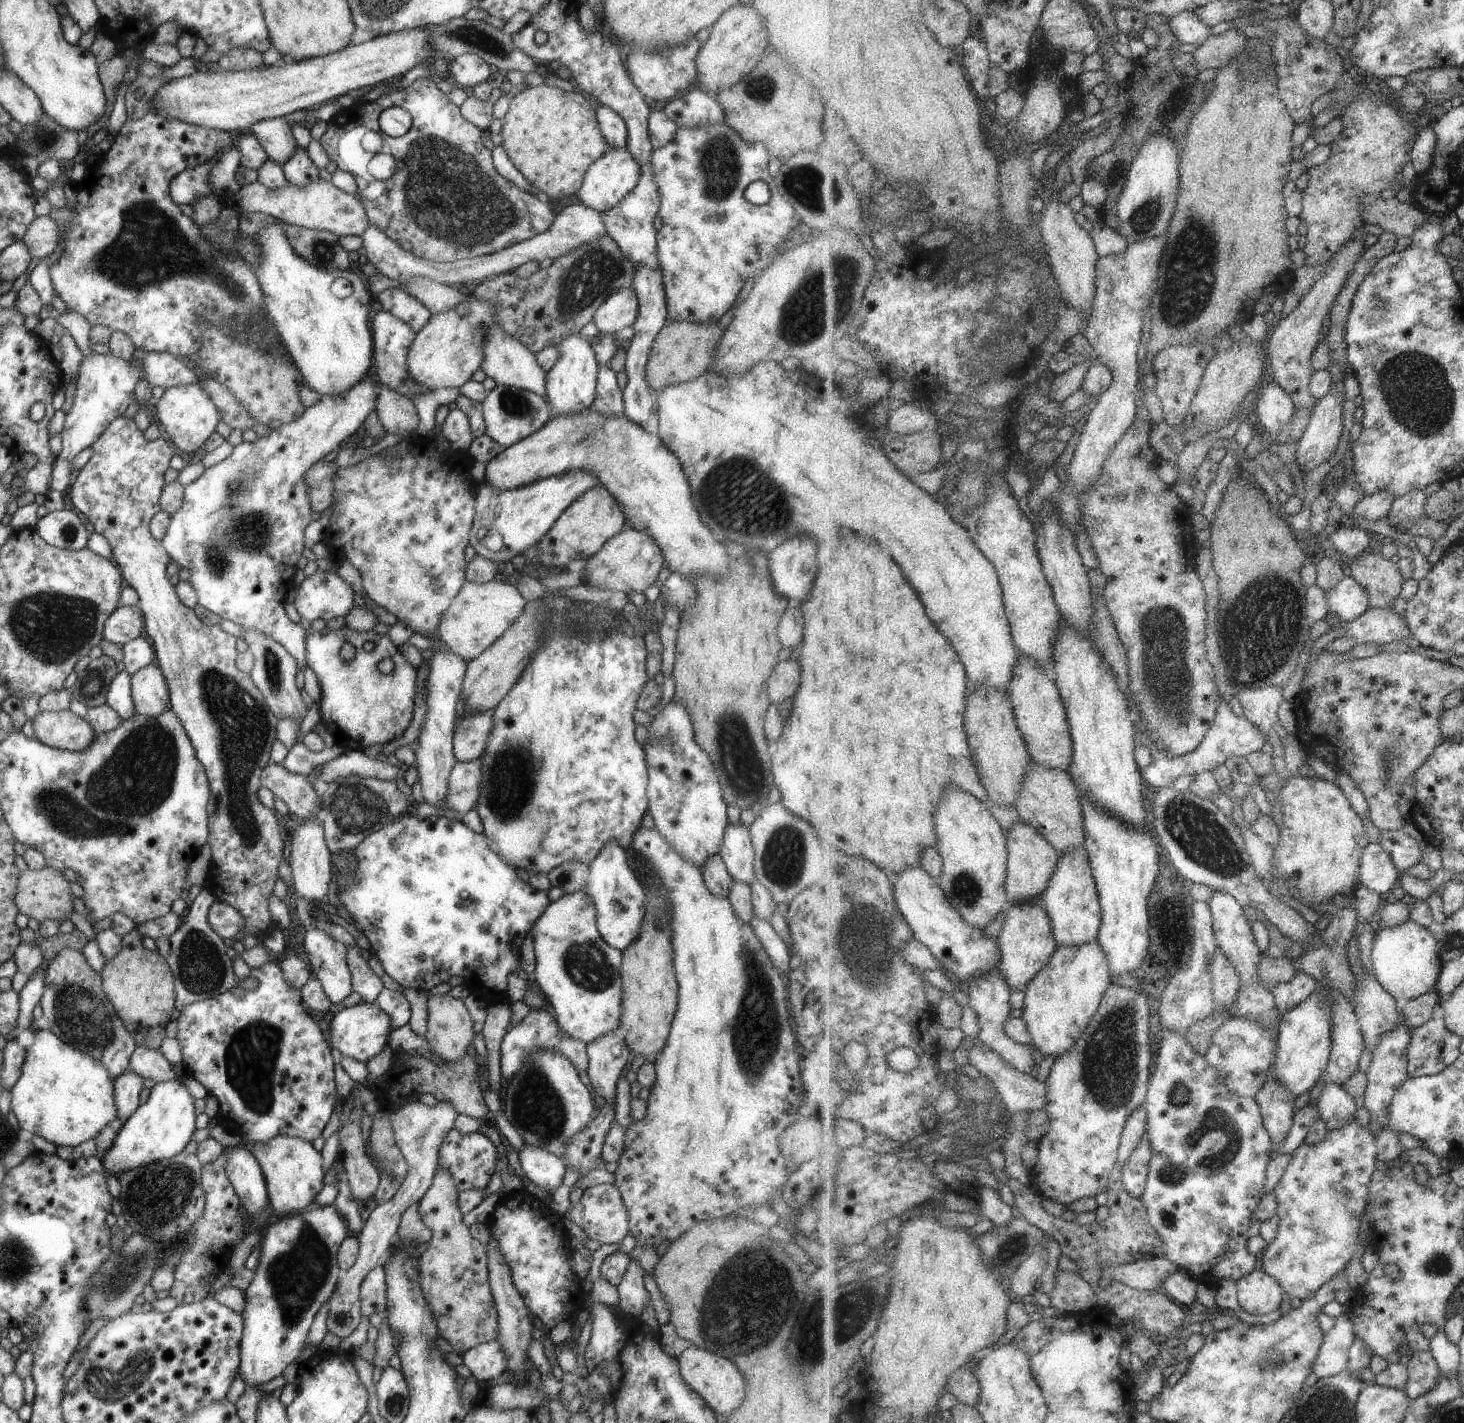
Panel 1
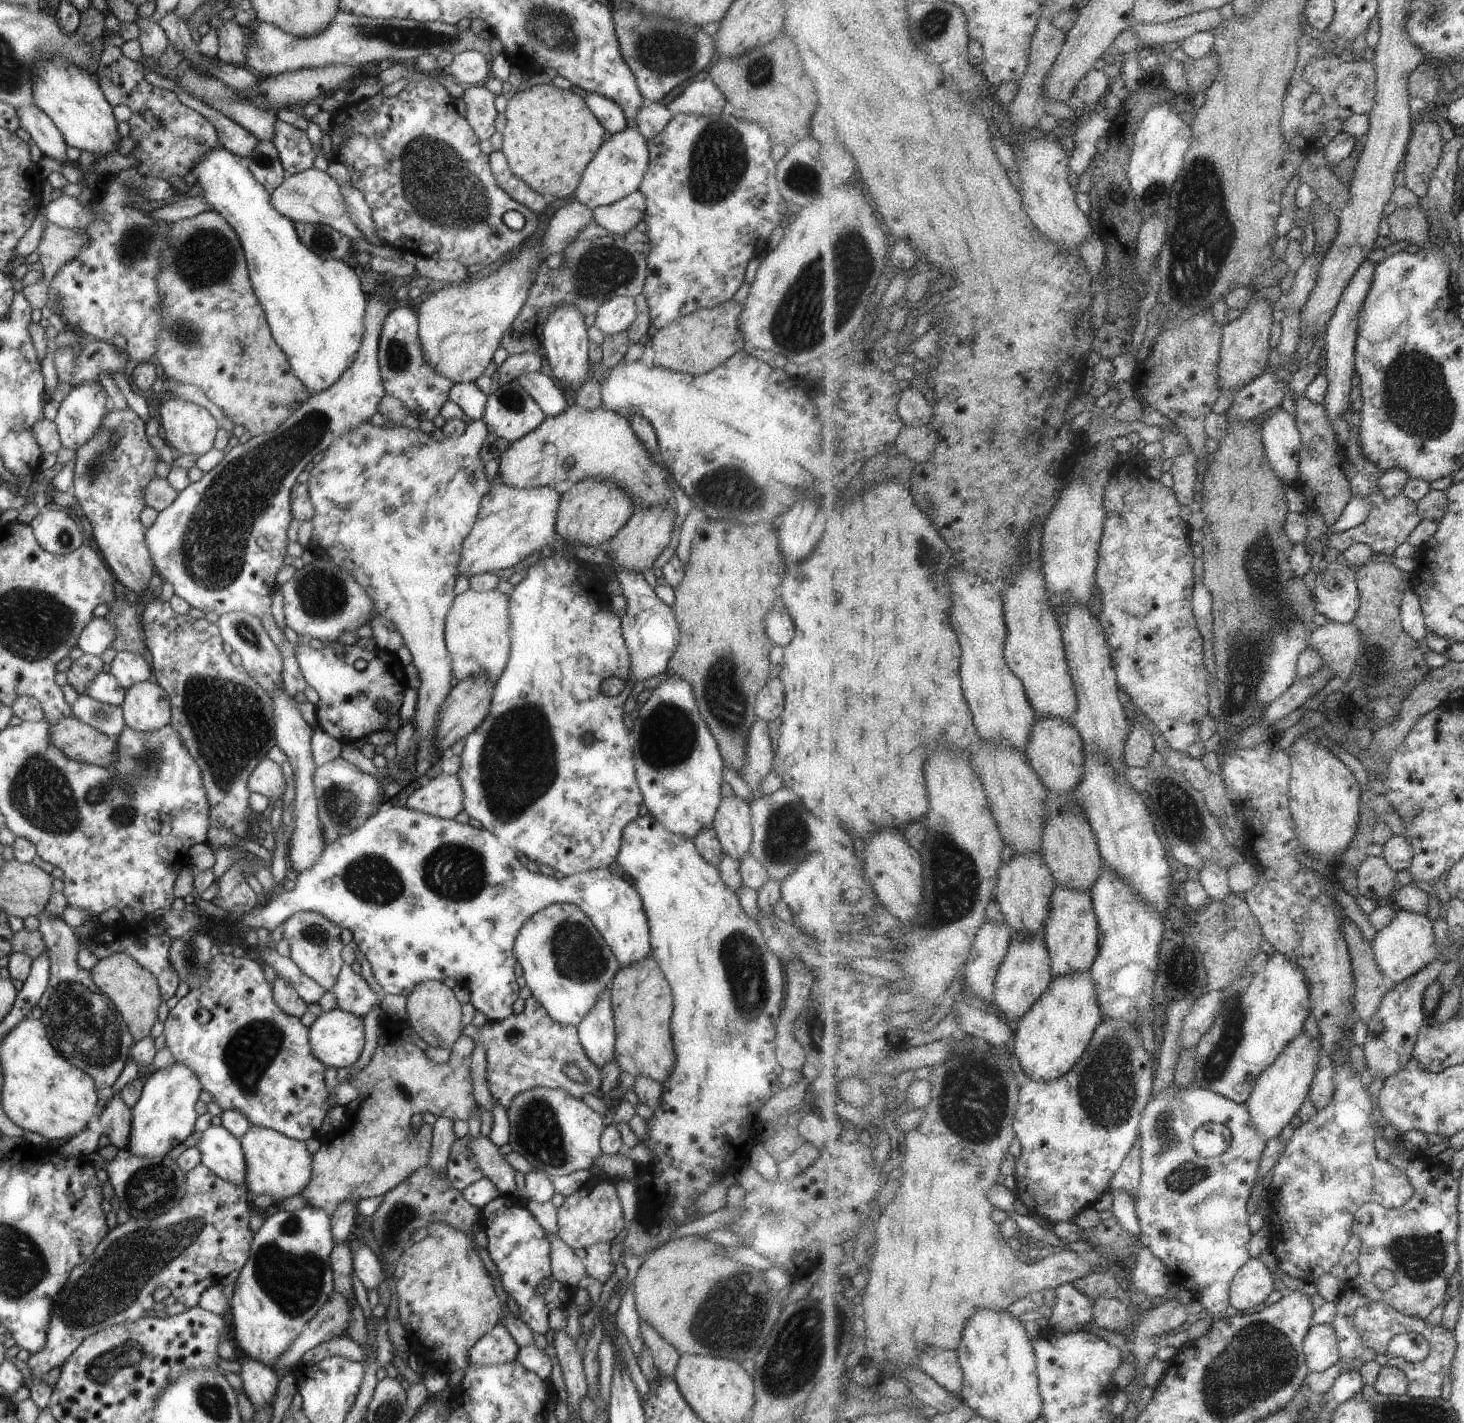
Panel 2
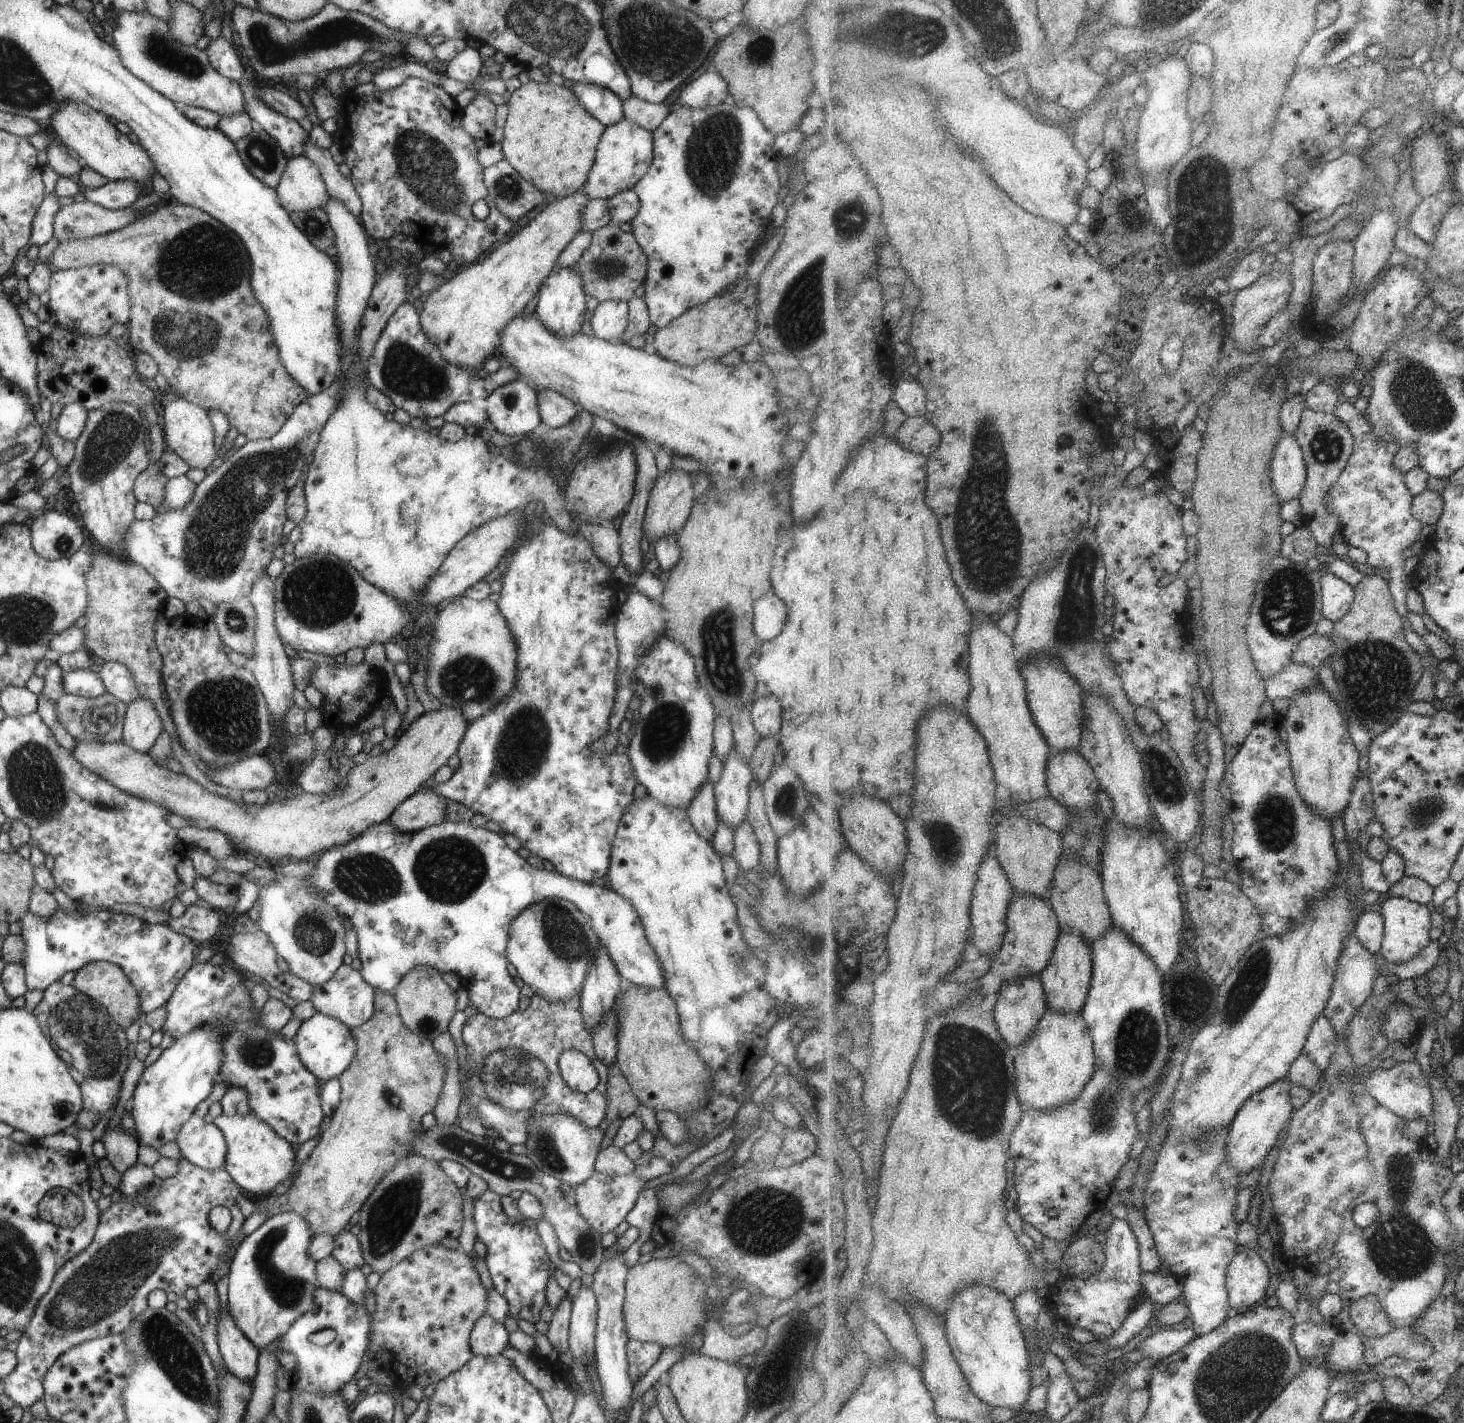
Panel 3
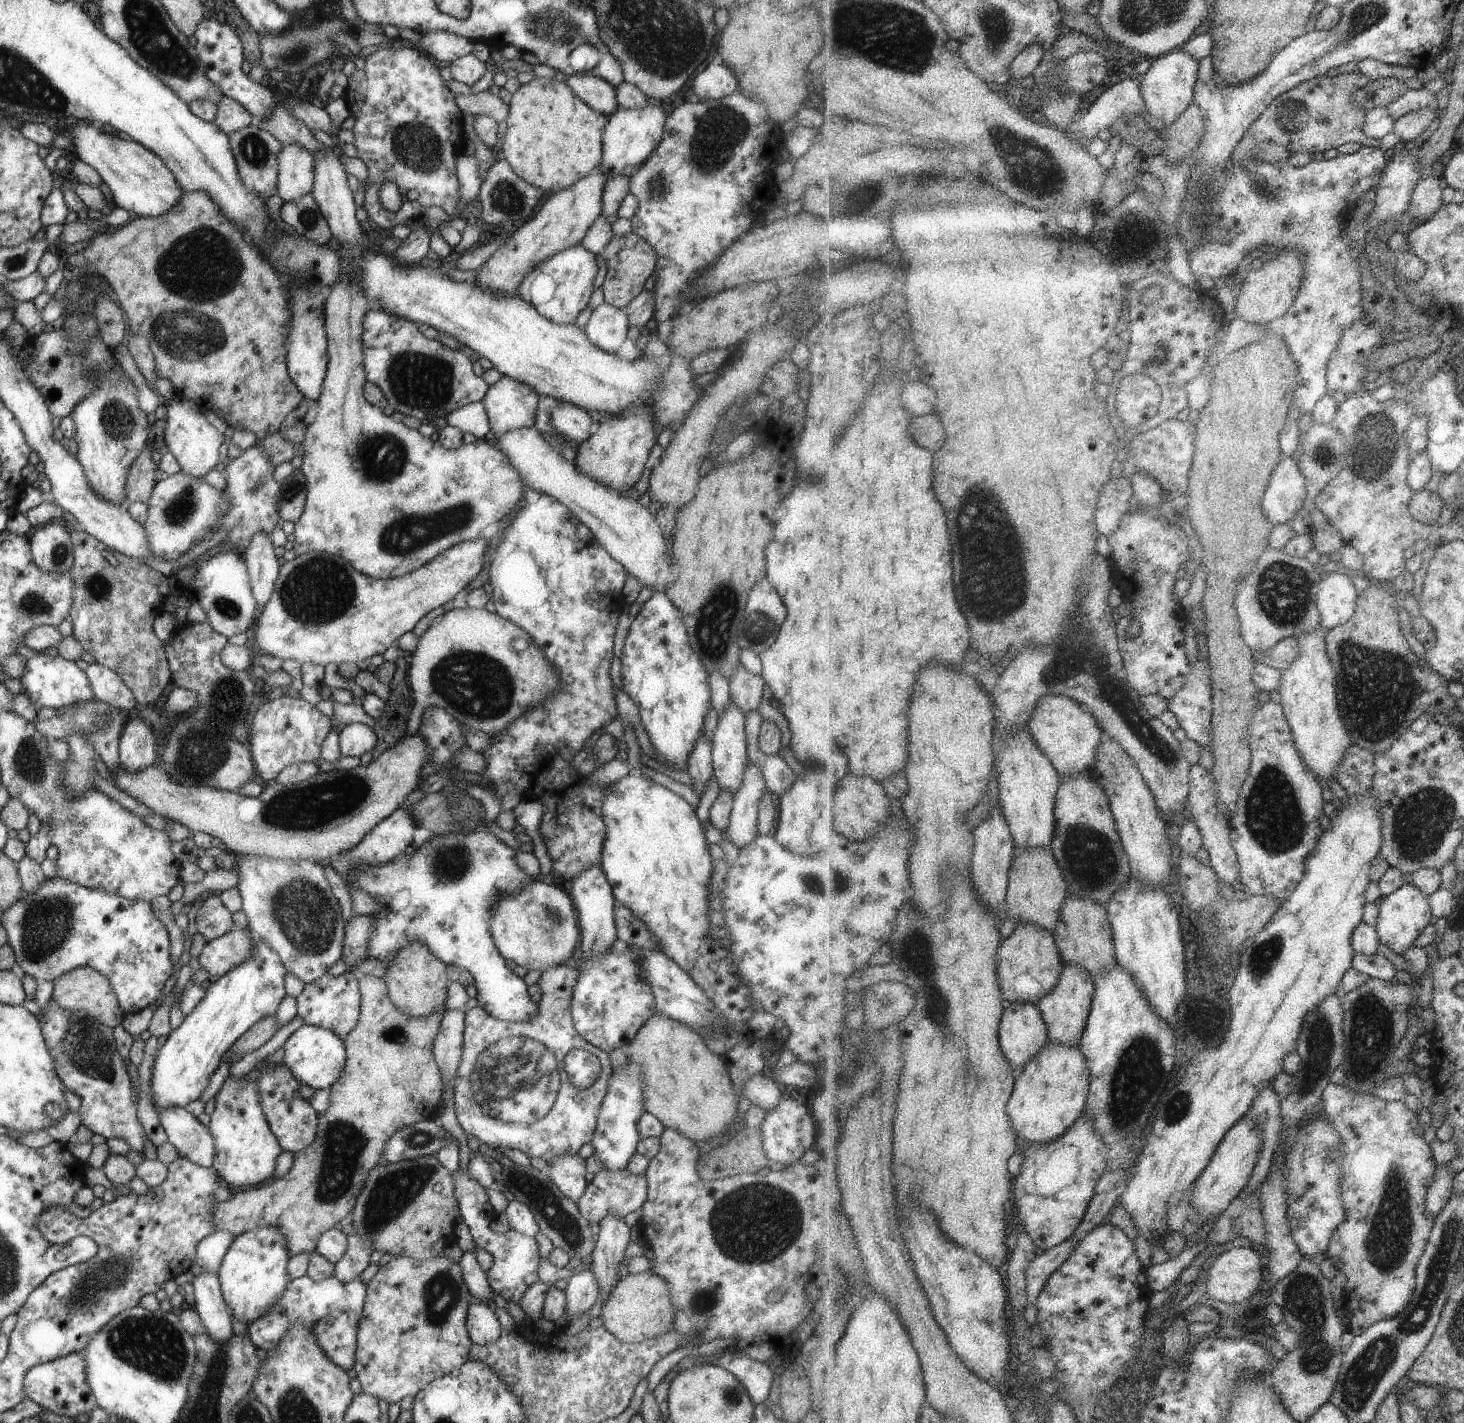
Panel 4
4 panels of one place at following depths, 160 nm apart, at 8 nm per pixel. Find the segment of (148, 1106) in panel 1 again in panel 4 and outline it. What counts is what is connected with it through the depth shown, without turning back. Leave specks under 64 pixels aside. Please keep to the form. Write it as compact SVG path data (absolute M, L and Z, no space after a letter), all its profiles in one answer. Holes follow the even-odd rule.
M252 936L252 954L239 964L223 973L214 983L206 984L206 993L195 1005L195 1008L183 1021L172 1030L161 1048L158 1049L151 1074L148 1078L148 1092L157 1111L184 1107L188 1102L197 1100L203 1092L212 1072L222 1060L227 1049L245 1032L257 1019L267 1015L273 1015L285 996L283 989L283 976L286 968L280 961L279 956L261 941Z

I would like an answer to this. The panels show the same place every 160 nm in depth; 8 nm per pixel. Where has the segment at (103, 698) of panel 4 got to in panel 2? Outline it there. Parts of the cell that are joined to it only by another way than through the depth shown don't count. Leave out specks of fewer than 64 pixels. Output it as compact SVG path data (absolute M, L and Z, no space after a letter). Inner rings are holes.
M133 652L117 653L109 664L109 674L123 690L152 677L148 659Z

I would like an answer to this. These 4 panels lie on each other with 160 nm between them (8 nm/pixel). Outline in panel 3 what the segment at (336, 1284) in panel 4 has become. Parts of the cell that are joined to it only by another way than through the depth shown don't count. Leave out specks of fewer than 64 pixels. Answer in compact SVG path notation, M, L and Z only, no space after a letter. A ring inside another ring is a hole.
M319 1286L314 1289L313 1293L314 1307L308 1310L307 1313L300 1314L292 1323L291 1326L281 1335L278 1336L278 1348L296 1358L296 1364L291 1371L292 1385L305 1393L319 1394L322 1391L324 1395L337 1393L344 1384L347 1384L353 1378L359 1362L363 1358L363 1352L367 1346L367 1338L369 1334L369 1318L367 1318L366 1310L363 1305L354 1305L346 1296L343 1296L339 1291L330 1291ZM323 1328L333 1328L336 1335L328 1345L318 1346L310 1341L307 1341L307 1336L312 1332L323 1330Z

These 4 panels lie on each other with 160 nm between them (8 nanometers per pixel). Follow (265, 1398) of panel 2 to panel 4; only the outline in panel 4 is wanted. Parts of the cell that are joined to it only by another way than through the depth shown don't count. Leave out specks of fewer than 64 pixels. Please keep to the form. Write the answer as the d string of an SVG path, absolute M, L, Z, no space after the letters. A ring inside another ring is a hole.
M201 1273L192 1280L195 1310L205 1332L216 1343L226 1343L234 1334L231 1331L230 1308L223 1300L218 1275Z

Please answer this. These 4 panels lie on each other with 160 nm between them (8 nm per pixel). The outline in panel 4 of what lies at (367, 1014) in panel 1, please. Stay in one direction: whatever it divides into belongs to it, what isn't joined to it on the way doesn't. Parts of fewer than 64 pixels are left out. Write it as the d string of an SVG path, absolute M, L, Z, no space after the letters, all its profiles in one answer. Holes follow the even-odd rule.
M302 1025L288 1037L282 1048L282 1064L291 1071L298 1083L314 1090L332 1085L342 1073L346 1061L342 1039L329 1029L315 1025Z

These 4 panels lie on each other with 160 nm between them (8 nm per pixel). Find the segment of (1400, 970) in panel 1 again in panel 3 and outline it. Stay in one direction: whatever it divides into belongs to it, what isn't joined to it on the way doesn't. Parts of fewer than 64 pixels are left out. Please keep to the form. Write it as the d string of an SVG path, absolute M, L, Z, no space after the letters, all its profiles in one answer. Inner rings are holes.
M1391 897L1380 906L1385 927L1381 954L1389 963L1400 965L1419 956L1432 941L1430 932L1432 929L1432 908L1407 900L1405 897Z

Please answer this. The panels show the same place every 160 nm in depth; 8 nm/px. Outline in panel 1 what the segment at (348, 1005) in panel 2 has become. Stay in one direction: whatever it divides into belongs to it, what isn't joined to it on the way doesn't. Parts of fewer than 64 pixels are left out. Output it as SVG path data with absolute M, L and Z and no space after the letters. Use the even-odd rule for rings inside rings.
M353 941L346 947L346 965L348 966L352 981L351 990L357 992L365 1003L373 1003L374 998L384 987L379 977L368 967L368 962L360 955L360 950Z

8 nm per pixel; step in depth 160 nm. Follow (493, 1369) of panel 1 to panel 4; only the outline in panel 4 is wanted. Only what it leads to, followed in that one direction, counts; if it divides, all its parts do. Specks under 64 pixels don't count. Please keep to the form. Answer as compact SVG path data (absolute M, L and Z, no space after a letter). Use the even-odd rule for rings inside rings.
M473 1302L468 1304L466 1331L472 1344L483 1346L495 1342L501 1334L501 1329L496 1314L487 1304Z

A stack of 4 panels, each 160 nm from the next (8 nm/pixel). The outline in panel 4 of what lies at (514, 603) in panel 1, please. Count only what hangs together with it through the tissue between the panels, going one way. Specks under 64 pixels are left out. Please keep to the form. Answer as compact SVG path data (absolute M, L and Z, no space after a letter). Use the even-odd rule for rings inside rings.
M485 607L483 608L452 608L446 610L443 615L438 617L432 624L429 623L425 633L418 638L417 648L410 654L411 662L408 666L408 681L413 693L414 703L413 708L410 710L407 722L406 735L416 733L418 728L421 726L421 717L426 709L430 707L437 707L443 709L448 715L451 715L461 725L464 725L467 729L472 728L473 730L481 730L485 732L489 737L502 731L504 728L510 725L511 721L514 721L523 711L530 709L537 703L540 703L543 699L546 699L558 686L556 680L556 674L552 672L551 663L545 658L545 655L541 652L540 648L536 645L528 634L520 629L519 626L513 624L510 620L501 618L497 613L490 612ZM515 638L524 638L527 642L527 648L525 650L517 651L511 647L511 640Z

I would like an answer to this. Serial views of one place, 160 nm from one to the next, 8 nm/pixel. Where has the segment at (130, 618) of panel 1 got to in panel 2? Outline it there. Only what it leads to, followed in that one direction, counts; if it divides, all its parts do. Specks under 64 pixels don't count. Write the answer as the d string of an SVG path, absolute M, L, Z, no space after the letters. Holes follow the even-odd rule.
M104 617L92 618L79 632L75 646L83 654L99 657L103 650L108 649L113 638L115 638L115 628L111 622L107 622Z

